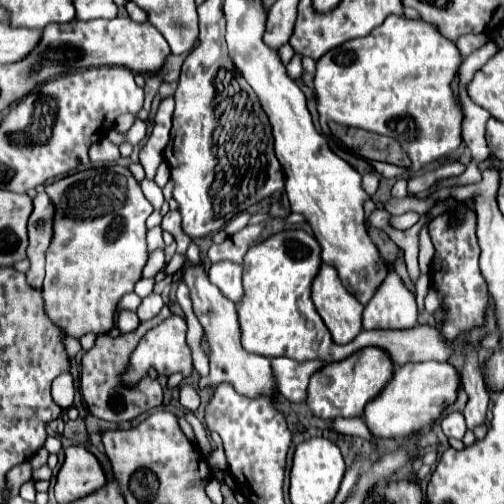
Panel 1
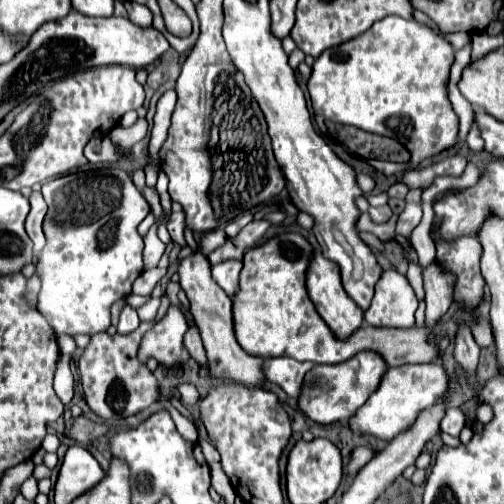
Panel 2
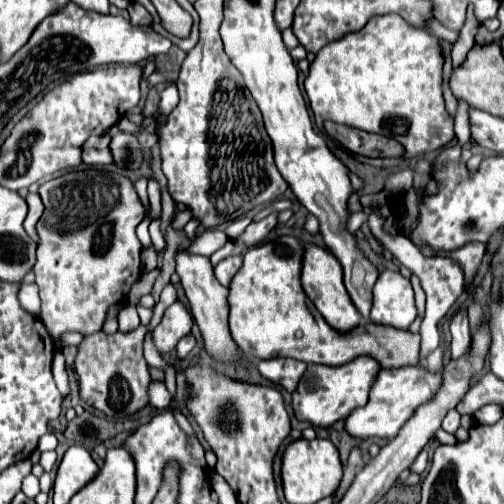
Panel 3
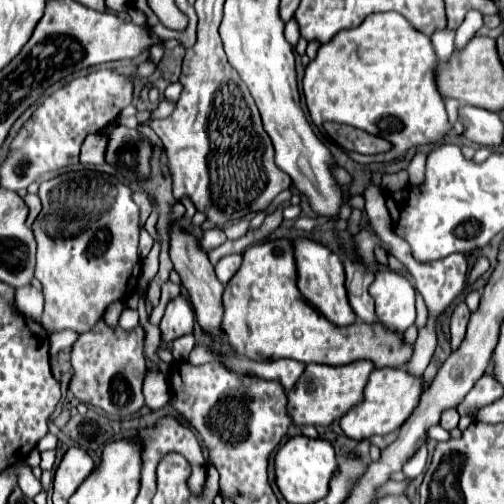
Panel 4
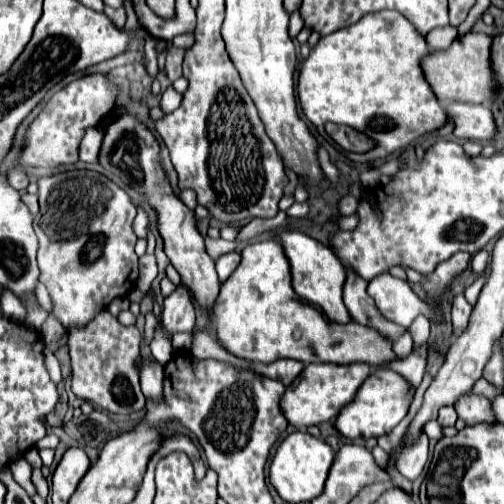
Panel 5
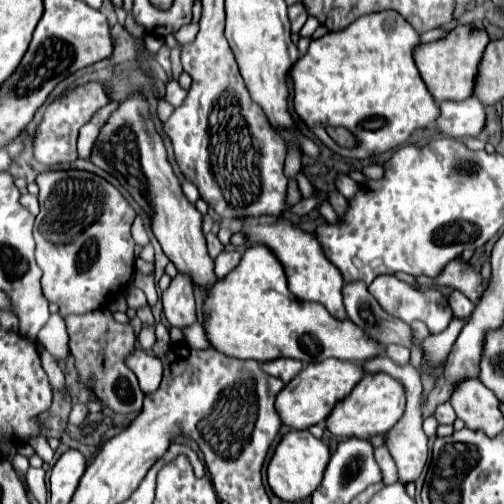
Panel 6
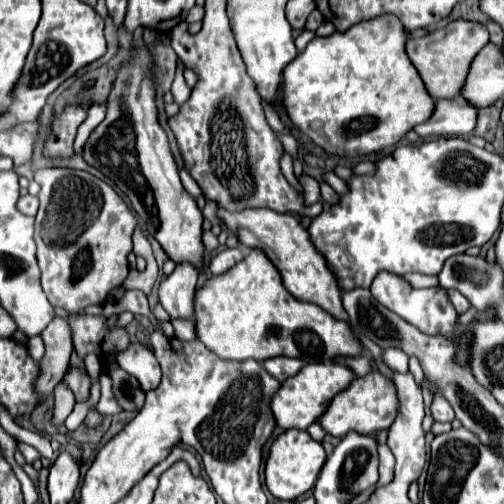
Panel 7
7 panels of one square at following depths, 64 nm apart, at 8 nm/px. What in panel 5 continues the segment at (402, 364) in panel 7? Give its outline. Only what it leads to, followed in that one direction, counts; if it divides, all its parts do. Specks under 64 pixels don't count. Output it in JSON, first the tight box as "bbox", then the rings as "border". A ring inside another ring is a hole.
{"bbox":[392,332,412,358],"border":[[[406,332],[398,342],[394,342],[392,350],[394,350],[394,354],[398,358],[406,358],[412,352],[412,336],[410,336],[410,332]]]}

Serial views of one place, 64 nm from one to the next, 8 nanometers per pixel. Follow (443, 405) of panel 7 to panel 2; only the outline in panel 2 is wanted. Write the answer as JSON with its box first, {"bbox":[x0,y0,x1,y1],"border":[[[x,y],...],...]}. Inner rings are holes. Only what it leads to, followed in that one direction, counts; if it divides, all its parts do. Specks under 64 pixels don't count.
{"bbox":[440,408,464,436],"border":[[[448,408],[446,416],[442,418],[440,430],[446,434],[452,434],[452,436],[458,436],[462,428],[464,428],[464,412],[460,412],[458,408]]]}

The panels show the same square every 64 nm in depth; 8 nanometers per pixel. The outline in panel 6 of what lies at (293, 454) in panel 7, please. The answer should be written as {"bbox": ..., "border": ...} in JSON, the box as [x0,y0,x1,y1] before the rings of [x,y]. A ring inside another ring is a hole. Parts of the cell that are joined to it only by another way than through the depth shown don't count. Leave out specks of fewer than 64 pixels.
{"bbox":[266,430,330,502],"border":[[[290,430],[288,434],[282,436],[282,440],[274,450],[274,456],[268,462],[266,470],[268,486],[284,502],[306,500],[320,486],[328,460],[330,460],[330,450],[322,440],[314,438],[308,430]]]}

